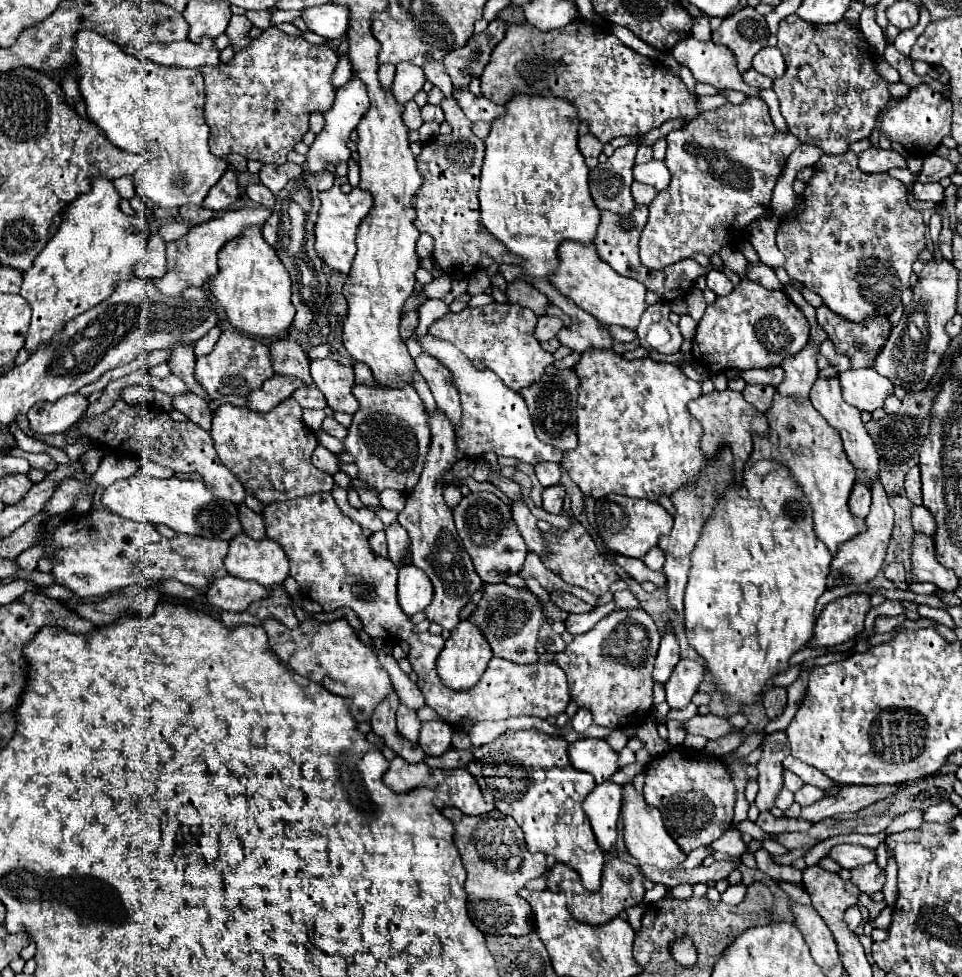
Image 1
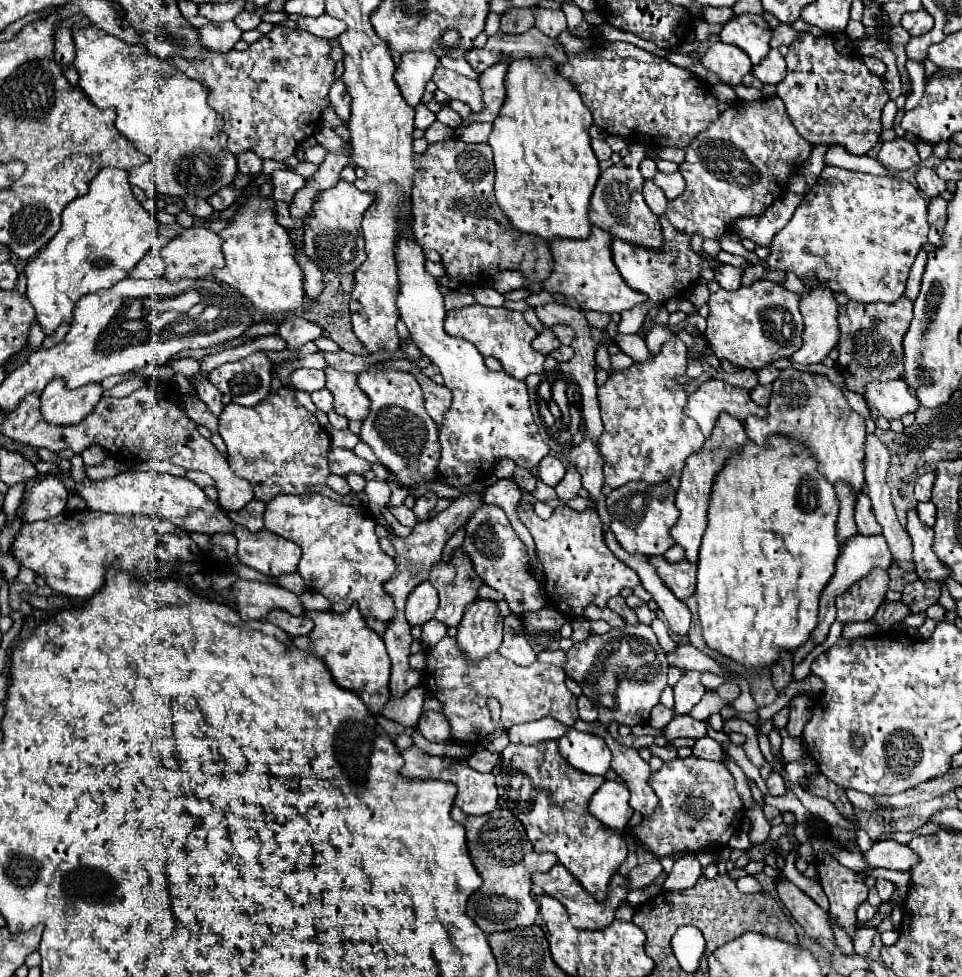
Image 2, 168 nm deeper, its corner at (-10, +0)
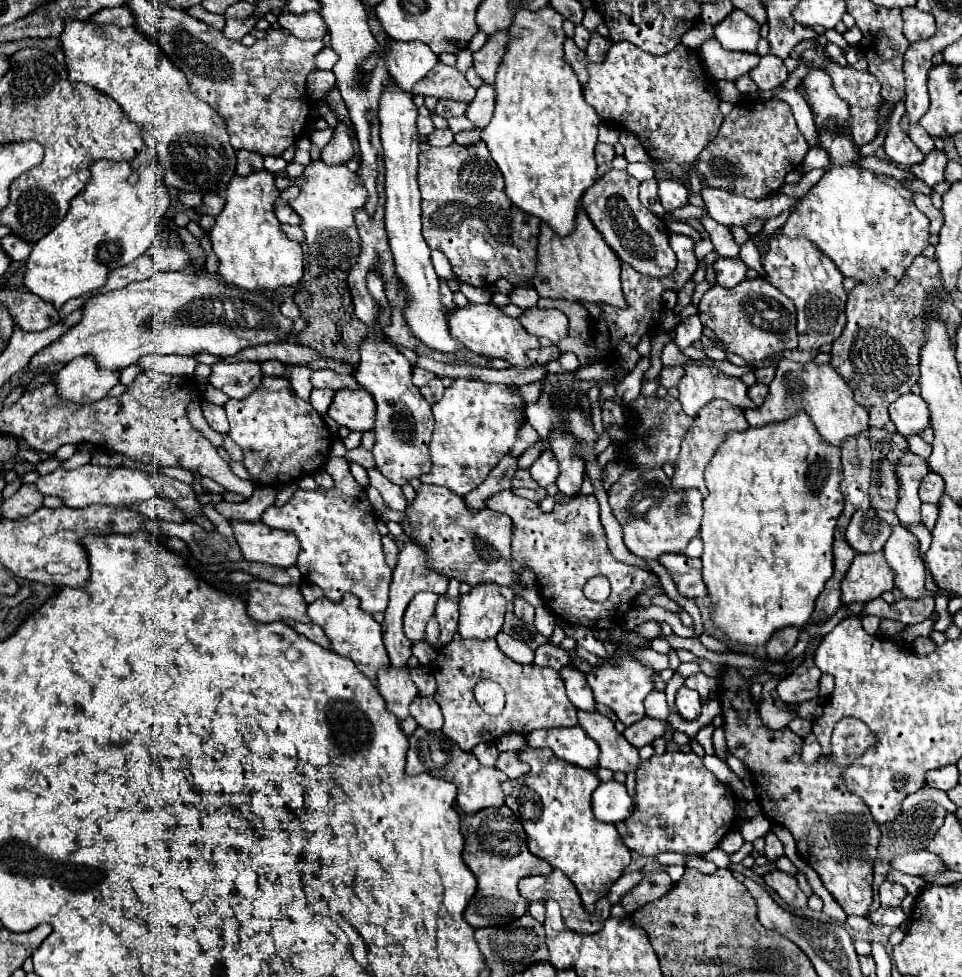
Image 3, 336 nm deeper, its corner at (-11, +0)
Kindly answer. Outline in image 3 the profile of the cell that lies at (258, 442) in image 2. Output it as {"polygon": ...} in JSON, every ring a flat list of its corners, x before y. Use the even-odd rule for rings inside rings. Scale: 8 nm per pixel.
{"polygon":[[262,375,260,387,256,387,248,399,230,399,224,411,230,421,230,437,244,451,244,465,260,485,280,489,306,473,312,475,322,469,330,455,332,435,322,415,308,401,298,397,284,377]]}

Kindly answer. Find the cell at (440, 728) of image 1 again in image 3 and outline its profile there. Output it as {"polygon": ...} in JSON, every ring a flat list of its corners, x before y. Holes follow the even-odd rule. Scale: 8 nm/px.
{"polygon":[[418,695,410,703,410,715,426,731,440,731,442,729,442,711,440,711,440,705,434,701,434,697]]}

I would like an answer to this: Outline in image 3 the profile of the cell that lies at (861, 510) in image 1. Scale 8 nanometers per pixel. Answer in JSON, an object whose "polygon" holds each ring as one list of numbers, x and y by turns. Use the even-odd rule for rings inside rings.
{"polygon":[[856,511,846,529,848,545,858,553,874,553,884,547,892,527,876,515,876,511]]}

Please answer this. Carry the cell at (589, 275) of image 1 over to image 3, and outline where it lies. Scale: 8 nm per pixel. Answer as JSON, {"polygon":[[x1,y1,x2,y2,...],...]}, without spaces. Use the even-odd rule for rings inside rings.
{"polygon":[[582,207,576,213,576,227,570,235,556,235,546,223,540,225,538,235,538,265,534,275,534,289,540,297,608,303,614,307,626,307,620,289,620,259,606,245,600,231,592,225]]}

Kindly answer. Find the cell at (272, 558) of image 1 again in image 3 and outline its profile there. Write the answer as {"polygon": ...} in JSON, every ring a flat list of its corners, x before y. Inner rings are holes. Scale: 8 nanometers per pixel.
{"polygon":[[230,521,230,525,246,561,258,561,276,567,296,565,300,553,300,541,296,535,270,529,262,521]]}

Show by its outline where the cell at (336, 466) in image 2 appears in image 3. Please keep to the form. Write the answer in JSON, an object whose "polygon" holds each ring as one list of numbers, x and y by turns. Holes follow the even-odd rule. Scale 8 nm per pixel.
{"polygon":[[362,445,356,447,356,449,352,449,352,451,348,451,348,453,346,453,346,459,348,459,348,461,354,461,354,463,360,463,364,469,372,469,372,467,374,467,372,453,370,453,368,449,364,449]]}

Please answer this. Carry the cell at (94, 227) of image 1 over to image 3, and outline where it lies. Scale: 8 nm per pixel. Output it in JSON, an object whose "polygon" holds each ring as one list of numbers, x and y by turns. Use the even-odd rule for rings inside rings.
{"polygon":[[98,159,96,163,92,163,90,175,92,177,90,177,88,185,84,187,84,191,80,191,80,195,76,195,76,199,72,199,66,217,60,221,60,225,56,225,48,233,48,237,40,239,34,245,34,249,26,261,24,283,26,283,28,291,32,291,34,295,52,303,56,309,60,309,70,297,80,297,84,293,104,287,108,271,128,265,134,259,138,259,140,255,144,255,144,251,154,243,160,219,164,217,164,213,170,207,168,187,164,185,164,169,158,163,140,169,138,181,134,185,128,183,128,177,132,175,132,165,128,161]]}

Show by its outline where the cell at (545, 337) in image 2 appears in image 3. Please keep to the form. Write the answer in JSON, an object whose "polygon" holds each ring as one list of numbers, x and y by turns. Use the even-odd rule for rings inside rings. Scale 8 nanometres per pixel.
{"polygon":[[540,347,540,349,530,349,528,351,528,359,532,361,532,365,546,365,552,359,558,359,560,351,558,347]]}

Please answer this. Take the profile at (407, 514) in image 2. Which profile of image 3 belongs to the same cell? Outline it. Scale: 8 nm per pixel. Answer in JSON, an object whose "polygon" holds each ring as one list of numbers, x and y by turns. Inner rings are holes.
{"polygon":[[372,469,368,471,368,479,370,479,370,485,376,487,382,495,382,499,386,501,386,505,390,509,396,509,396,511,404,511,406,509,406,497,402,495,402,489,396,487,394,483,390,483,384,475,380,475,378,469]]}

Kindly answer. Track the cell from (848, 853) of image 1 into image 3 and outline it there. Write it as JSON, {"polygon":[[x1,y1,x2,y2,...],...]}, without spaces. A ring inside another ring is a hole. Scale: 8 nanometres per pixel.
{"polygon":[[916,851,916,853,906,853,906,855,898,855,896,859,892,859,892,867,908,873,908,875,938,875,944,873,944,861,938,855,932,855,930,851]]}

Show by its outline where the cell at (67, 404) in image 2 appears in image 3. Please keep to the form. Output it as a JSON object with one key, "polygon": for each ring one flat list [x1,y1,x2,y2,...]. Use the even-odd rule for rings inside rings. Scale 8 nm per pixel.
{"polygon":[[92,355,72,359,72,363,66,363,62,371,54,373,54,385,58,387,58,395,68,401,86,397,92,399,90,403,94,403,106,397,106,393,118,383,120,371,100,371,100,367,92,363]]}

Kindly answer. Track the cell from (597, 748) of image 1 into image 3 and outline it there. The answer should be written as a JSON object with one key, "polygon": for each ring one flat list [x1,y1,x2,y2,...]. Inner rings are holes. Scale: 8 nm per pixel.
{"polygon":[[576,725,576,727,558,727,558,729,538,729,532,731,526,737,530,747,542,749,548,747,552,749,560,759,584,767,584,769,592,769,598,765,598,755,600,755,600,747,594,739,590,739,586,735,586,731]]}

